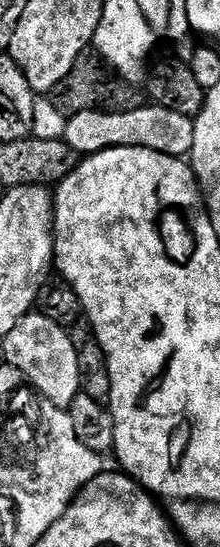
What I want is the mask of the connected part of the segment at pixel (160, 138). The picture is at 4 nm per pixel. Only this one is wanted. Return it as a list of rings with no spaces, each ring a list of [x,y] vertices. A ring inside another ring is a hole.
[[[145,106],[129,112],[93,110],[67,117],[64,141],[81,154],[101,152],[107,148],[149,148],[167,156],[187,157],[194,146],[194,120],[174,114],[174,110]]]

